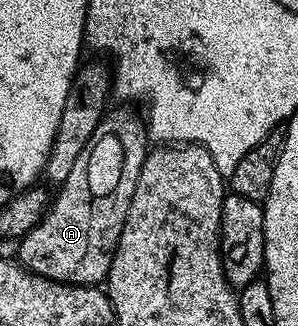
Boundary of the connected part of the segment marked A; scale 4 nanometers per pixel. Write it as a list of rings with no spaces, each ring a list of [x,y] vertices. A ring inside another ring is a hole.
[[[115,111],[112,113],[104,114],[100,123],[93,131],[93,135],[89,137],[84,149],[77,156],[77,161],[73,164],[73,169],[70,170],[69,175],[65,177],[63,183],[58,184],[56,193],[54,192],[53,198],[50,200],[50,206],[47,208],[40,223],[33,228],[27,235],[18,240],[19,256],[18,262],[22,264],[27,271],[40,275],[43,278],[52,279],[54,282],[69,283],[69,284],[90,284],[99,285],[104,282],[111,268],[111,262],[115,256],[117,249],[117,241],[121,241],[121,229],[125,225],[125,213],[129,213],[129,205],[133,201],[133,189],[137,189],[137,177],[143,168],[143,162],[149,150],[149,136],[144,120],[139,119],[131,111]]]

